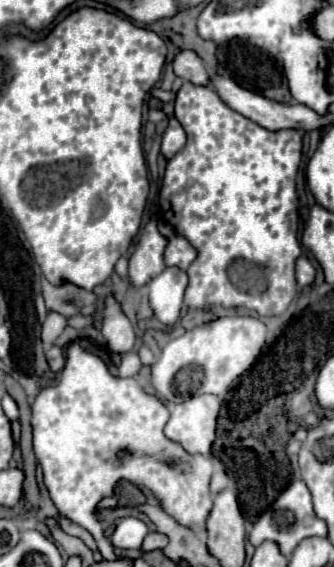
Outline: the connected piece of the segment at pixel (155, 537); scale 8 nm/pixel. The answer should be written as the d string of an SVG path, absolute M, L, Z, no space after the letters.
M151 531L147 537L145 537L145 541L143 541L143 545L141 545L141 549L143 551L153 551L153 549L165 549L165 545L169 543L169 539L167 539L167 535L163 535L163 533L159 533L159 531Z

